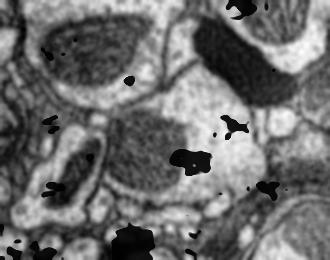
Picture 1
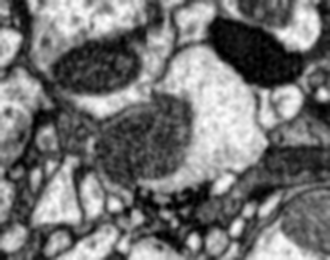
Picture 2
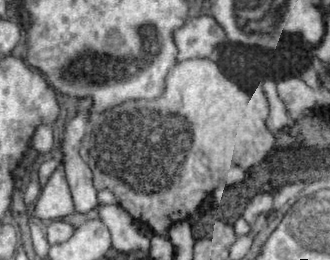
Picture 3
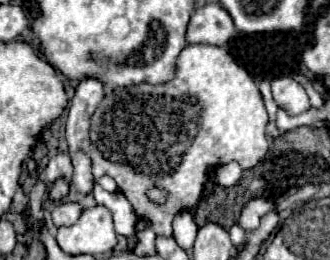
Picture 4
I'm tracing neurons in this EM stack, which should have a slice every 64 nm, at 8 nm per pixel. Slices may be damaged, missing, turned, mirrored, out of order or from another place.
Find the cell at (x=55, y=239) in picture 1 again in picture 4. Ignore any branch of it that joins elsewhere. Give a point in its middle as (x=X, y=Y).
(x=64, y=215)

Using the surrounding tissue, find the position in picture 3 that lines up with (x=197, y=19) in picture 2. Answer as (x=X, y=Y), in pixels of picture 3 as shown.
(x=194, y=40)

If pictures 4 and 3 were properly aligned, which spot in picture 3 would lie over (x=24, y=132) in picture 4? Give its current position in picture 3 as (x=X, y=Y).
(x=20, y=142)

